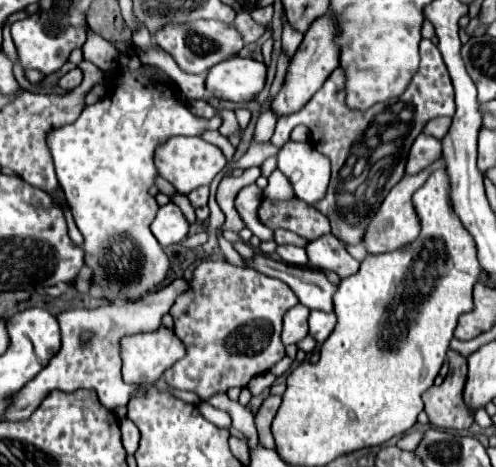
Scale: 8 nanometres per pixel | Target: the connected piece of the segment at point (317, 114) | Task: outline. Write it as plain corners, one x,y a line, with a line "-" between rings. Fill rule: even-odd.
421,39
419,53
419,69
413,73
413,79
403,91
403,95
393,99
391,105
377,103
367,111
351,111
351,107
347,107
345,103
345,69
337,67
301,111
283,115
277,121
273,137
289,137
293,131
293,123
303,123
311,131
313,147
331,159
333,173
327,195
313,207
317,207
329,217
333,235
339,237
343,243
361,243
365,227
377,213
377,207
383,203
385,195
393,189
393,185
403,179
405,159
409,151
407,135
409,145
413,145
415,137
421,133
423,125
429,119
441,115
451,117
455,113
453,85
443,63
441,51
429,39

